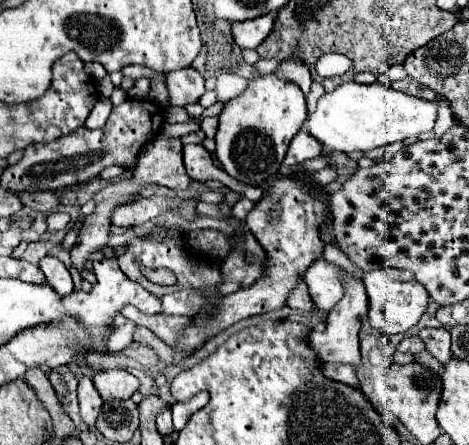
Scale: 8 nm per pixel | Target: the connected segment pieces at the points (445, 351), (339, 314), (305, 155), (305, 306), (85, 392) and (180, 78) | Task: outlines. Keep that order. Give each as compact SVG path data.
M439 327L439 329L421 329L419 333L419 339L425 343L425 349L435 357L439 359L441 363L445 363L451 355L451 337L449 337L449 331L445 327Z
M341 269L341 281L345 287L343 299L335 305L335 309L329 313L327 319L327 329L323 333L313 333L311 335L311 345L325 363L349 363L357 365L361 355L359 355L359 329L361 329L361 319L367 315L367 293L363 287L363 281L355 277L351 271Z
M299 131L295 137L293 137L293 141L291 141L291 145L289 145L289 149L287 149L287 155L285 155L285 165L289 165L289 167L297 167L297 165L301 165L303 161L307 161L307 159L315 159L315 157L319 157L321 155L321 145L319 145L319 141L315 141L307 131Z
M299 279L295 289L289 293L289 307L291 309L299 309L299 311L313 311L313 301L309 297L309 291L307 291L307 285Z
M83 375L79 379L79 389L77 389L77 395L79 395L79 407L81 407L81 417L83 421L93 427L95 425L95 419L99 415L99 409L103 405L103 399L99 395L99 391L95 389L91 377Z
M193 67L165 73L165 83L169 91L167 107L185 107L187 103L197 103L205 93L203 75Z

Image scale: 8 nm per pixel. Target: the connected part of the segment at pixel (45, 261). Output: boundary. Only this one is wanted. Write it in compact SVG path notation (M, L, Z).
M43 257L39 261L39 269L45 273L47 285L51 285L61 297L67 297L67 293L73 293L73 281L65 265L55 257Z

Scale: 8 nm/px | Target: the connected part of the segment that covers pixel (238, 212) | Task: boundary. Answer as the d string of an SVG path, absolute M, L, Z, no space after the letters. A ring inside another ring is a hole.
M239 199L239 201L233 205L233 215L243 221L243 219L247 217L247 213L249 213L253 207L255 207L253 201L249 201L249 199Z

